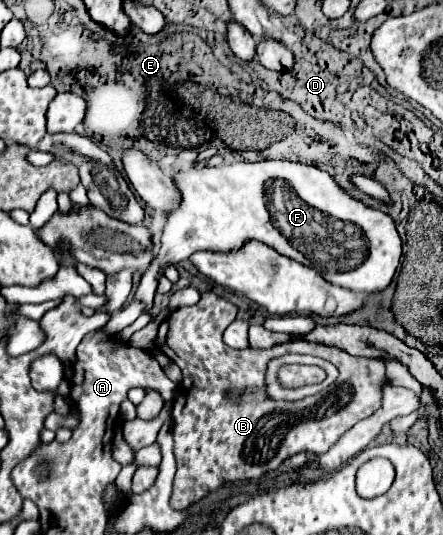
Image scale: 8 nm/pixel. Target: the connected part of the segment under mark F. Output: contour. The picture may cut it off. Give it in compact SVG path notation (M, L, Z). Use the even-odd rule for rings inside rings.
M262 160L262 162L236 162L236 164L226 164L226 166L192 166L190 170L186 172L174 172L172 174L172 180L174 184L178 186L178 192L180 192L180 204L170 210L166 214L166 224L164 224L164 232L162 232L162 248L160 252L154 256L154 262L148 266L148 270L142 274L142 280L140 280L140 286L138 286L138 292L136 292L136 298L146 302L146 312L150 310L152 306L152 298L156 294L156 286L158 286L158 278L164 274L164 268L166 266L172 266L172 264L178 264L180 260L186 260L192 252L196 250L212 250L212 252L228 252L228 250L234 250L234 248L240 248L244 244L244 240L248 238L254 238L254 240L260 240L272 248L276 248L280 254L288 256L288 258L294 258L296 262L302 262L306 266L310 266L310 256L312 256L312 262L314 262L314 268L330 282L330 284L336 284L336 286L342 286L342 288L348 288L348 290L354 290L354 292L366 292L366 294L372 294L372 292L380 292L384 290L394 274L396 274L396 268L400 264L400 256L402 256L402 240L396 232L396 226L392 222L392 218L380 210L372 210L368 206L364 206L362 202L350 198L332 178L328 172L322 172L318 170L316 166L308 166L308 164L300 164L300 162L290 162L290 160Z

